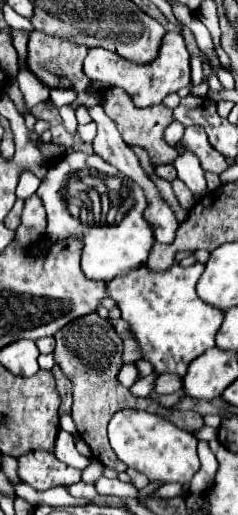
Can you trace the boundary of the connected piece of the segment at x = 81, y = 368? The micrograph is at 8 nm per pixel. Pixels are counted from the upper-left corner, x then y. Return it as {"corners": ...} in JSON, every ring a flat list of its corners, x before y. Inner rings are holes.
{"corners":[[90,313,86,317,80,317,76,321,72,321,70,325,66,325,62,331,58,331,56,335,56,351,54,351,54,359,58,363,58,367,64,371,64,375,72,381,72,419,76,423,76,429,80,433,80,437,88,443,88,447,92,449,94,459,98,459,102,465,114,469,114,471,126,471,126,465,122,461,118,461,118,457,114,457,114,451,110,449,110,443,106,441,106,425,110,421,110,417,120,411,120,409,144,409,162,417,168,417,176,427,184,429,184,431,196,431,204,425,202,415,194,413,194,411,180,411,180,409,166,409,162,407,158,401,154,401,152,397,136,397,132,395,126,387,122,387,116,379,122,363,122,337,116,333,116,329,112,327,112,323,108,319,102,319,98,313]]}

